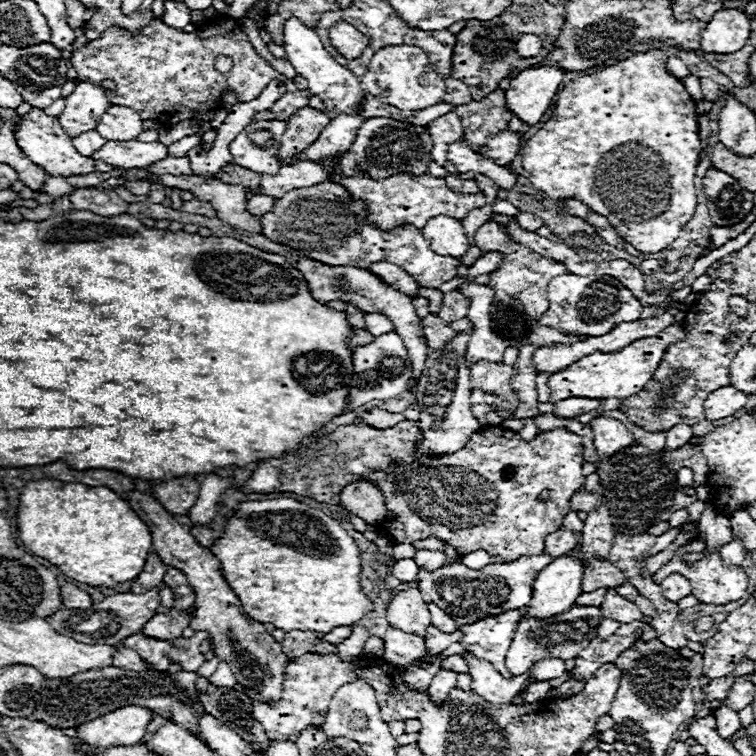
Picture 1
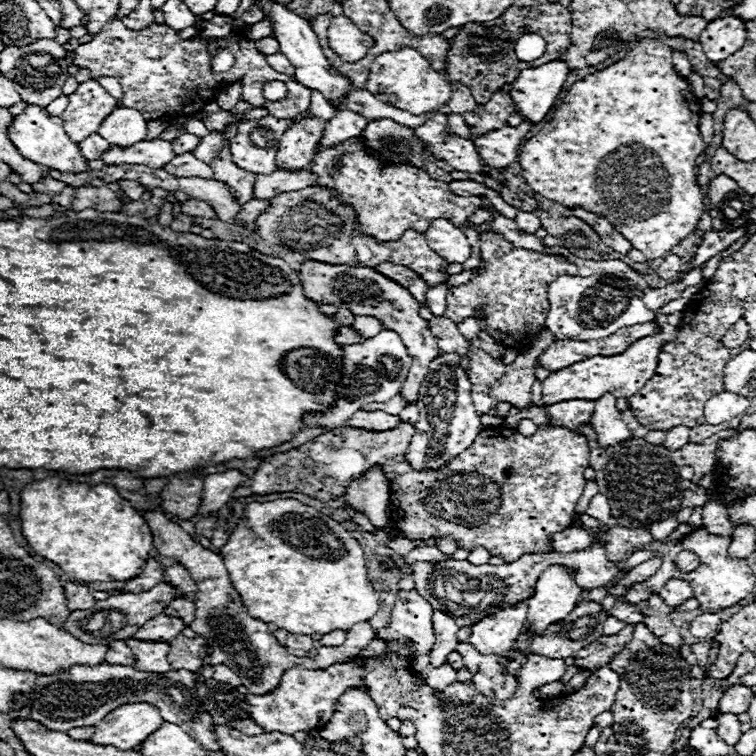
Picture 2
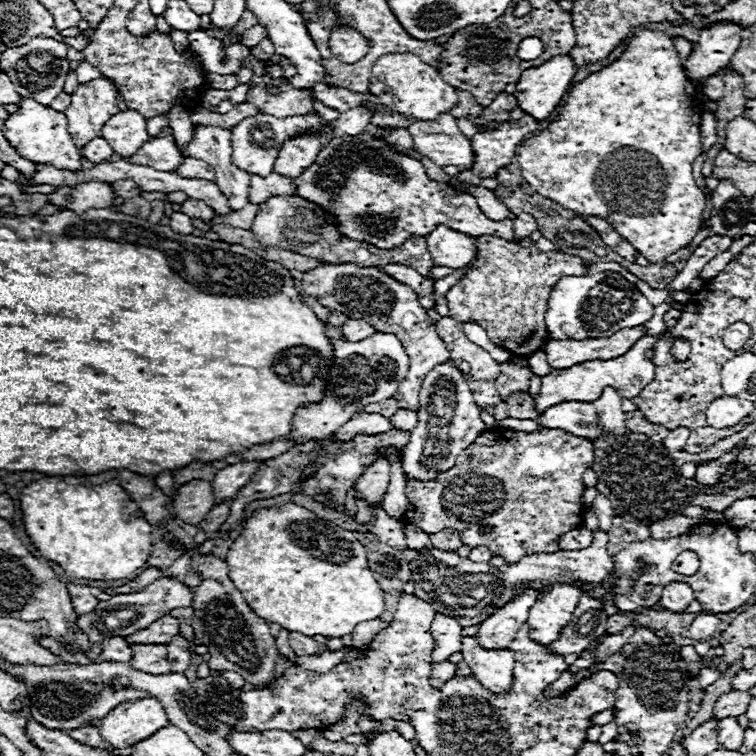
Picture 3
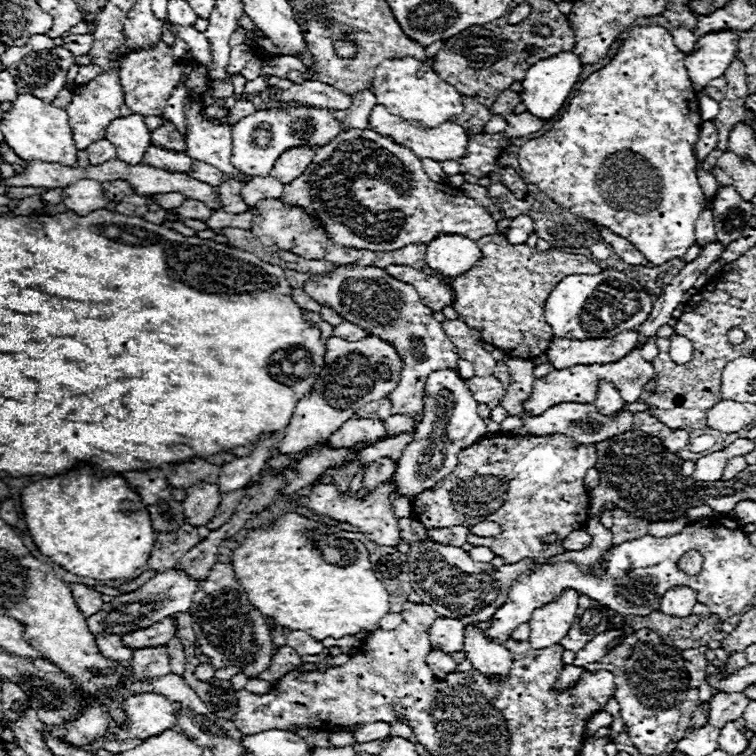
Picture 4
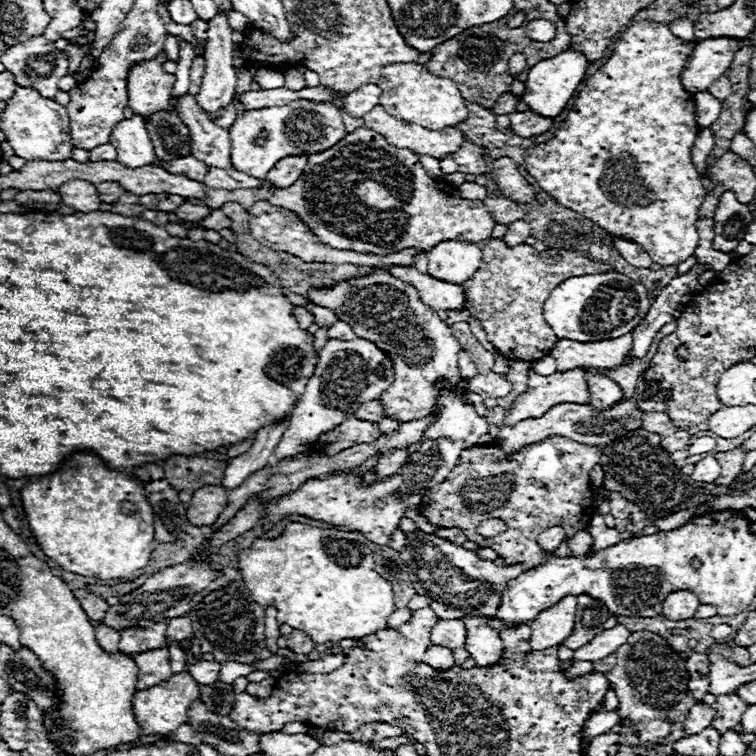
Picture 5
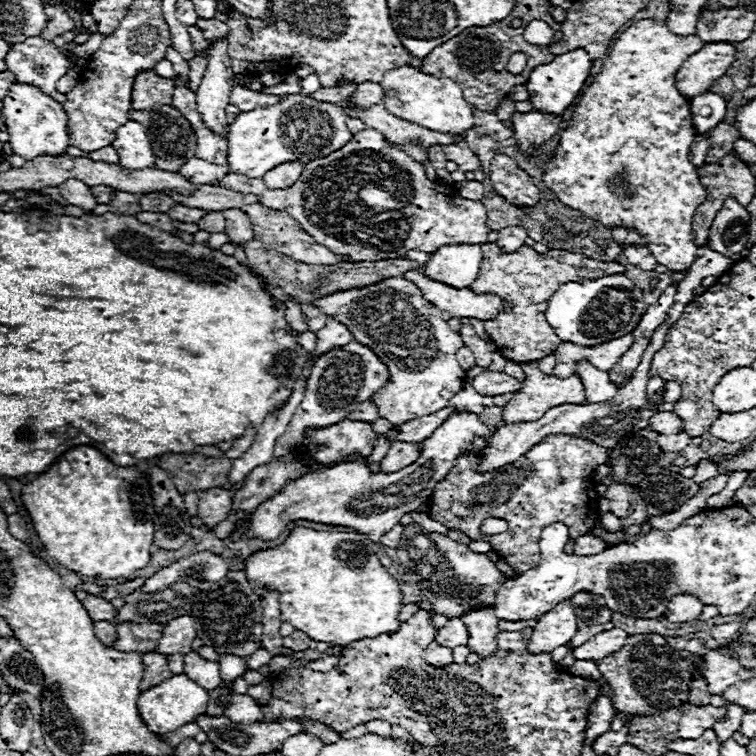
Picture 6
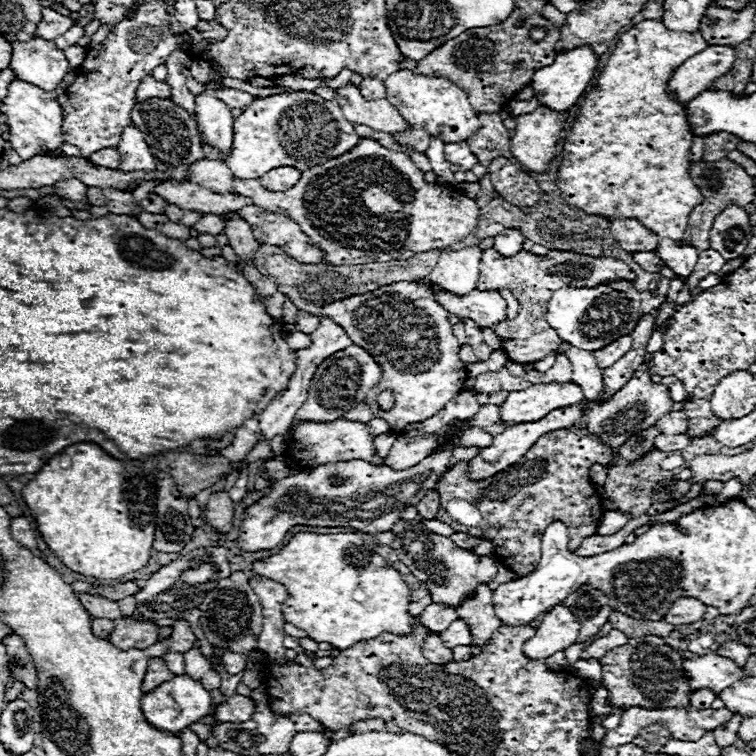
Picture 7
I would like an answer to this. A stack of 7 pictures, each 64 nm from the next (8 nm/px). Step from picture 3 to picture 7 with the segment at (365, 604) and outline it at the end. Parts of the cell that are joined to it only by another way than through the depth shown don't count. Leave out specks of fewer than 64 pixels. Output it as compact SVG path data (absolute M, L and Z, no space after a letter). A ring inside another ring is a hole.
M298 532L290 544L286 544L278 554L254 562L254 574L276 580L288 588L290 598L284 602L284 620L302 628L312 640L328 642L338 650L350 648L354 642L374 638L382 632L408 636L416 622L408 614L412 602L412 592L402 580L400 572L394 570L380 554L372 552L356 532L348 534L312 534Z

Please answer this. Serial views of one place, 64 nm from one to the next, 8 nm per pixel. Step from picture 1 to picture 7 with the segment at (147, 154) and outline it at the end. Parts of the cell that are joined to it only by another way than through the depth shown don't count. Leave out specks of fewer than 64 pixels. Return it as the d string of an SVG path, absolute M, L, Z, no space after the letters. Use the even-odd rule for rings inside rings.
M204 158L190 166L188 176L190 176L190 182L198 182L200 186L206 186L208 190L218 190L218 194L222 194L222 192L238 194L234 190L232 172L224 162Z

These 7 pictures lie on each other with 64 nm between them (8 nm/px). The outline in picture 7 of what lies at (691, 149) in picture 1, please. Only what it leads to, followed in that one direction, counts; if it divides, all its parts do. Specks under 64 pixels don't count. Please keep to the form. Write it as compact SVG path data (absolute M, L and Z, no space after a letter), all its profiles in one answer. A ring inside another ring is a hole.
M644 20L630 32L622 34L612 56L608 58L598 82L584 94L580 114L564 138L564 150L558 170L558 188L562 198L596 216L612 218L638 218L648 230L660 236L656 254L664 264L680 278L688 278L698 262L698 250L692 246L680 246L688 214L702 202L700 190L688 176L688 156L692 146L692 132L684 106L666 94L670 74L690 56L706 48L706 40L700 32L672 32L660 20Z

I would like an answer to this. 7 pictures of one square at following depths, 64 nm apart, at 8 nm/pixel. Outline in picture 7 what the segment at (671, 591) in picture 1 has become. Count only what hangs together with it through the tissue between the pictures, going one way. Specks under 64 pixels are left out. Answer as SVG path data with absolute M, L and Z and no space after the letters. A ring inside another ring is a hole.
M678 598L668 614L666 614L666 622L674 622L674 626L680 626L682 622L698 622L704 618L706 606L696 600L696 598Z

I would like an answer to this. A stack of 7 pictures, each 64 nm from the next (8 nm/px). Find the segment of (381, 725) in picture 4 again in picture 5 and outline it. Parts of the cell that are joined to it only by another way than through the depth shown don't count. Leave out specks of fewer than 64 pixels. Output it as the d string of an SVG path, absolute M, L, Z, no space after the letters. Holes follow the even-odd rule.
M363 724L355 732L350 734L351 740L361 741L361 742L370 742L374 737L374 725Z

